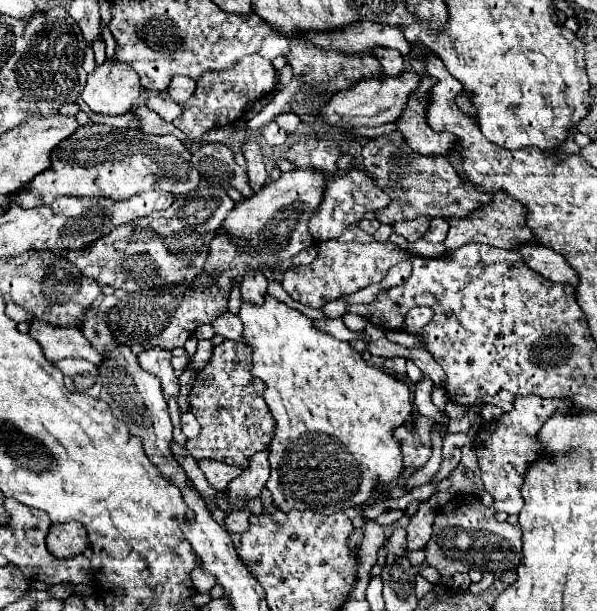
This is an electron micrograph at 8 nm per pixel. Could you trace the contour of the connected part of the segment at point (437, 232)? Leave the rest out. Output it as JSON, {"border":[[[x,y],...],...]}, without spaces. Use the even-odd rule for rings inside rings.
{"border":[[[431,219],[431,227],[425,233],[425,239],[431,243],[443,243],[449,231],[449,223],[447,219]]]}

